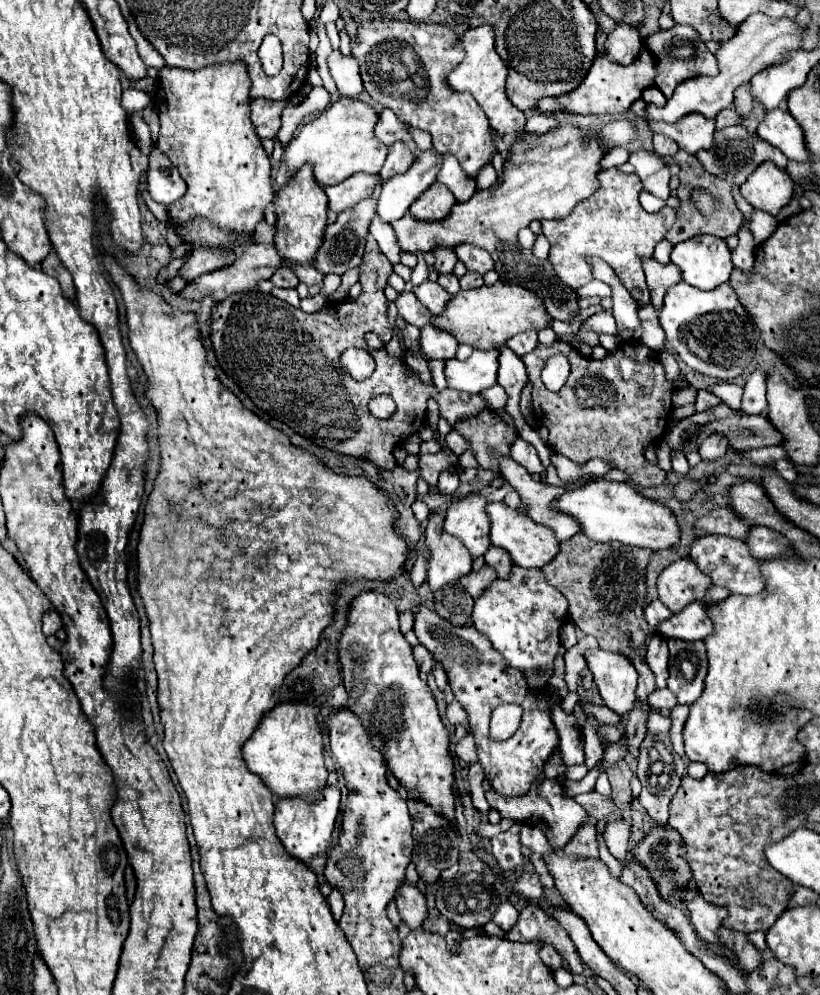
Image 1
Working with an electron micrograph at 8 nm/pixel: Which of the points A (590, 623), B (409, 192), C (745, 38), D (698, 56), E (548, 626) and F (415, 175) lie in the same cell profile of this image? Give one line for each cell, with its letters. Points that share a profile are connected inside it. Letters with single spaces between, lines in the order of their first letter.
A
B F
C
D
E

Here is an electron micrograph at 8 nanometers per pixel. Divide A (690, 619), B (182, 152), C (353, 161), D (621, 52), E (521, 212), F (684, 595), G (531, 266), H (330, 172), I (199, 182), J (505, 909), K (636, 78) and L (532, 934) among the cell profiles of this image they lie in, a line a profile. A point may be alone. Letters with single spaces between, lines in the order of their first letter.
A
B I
C H
D
E G
F
J
K
L

